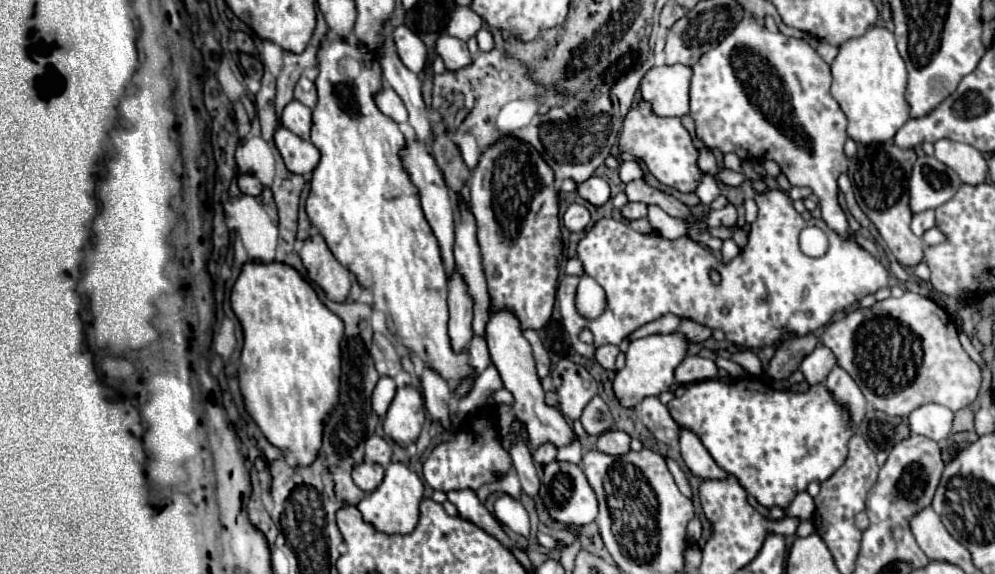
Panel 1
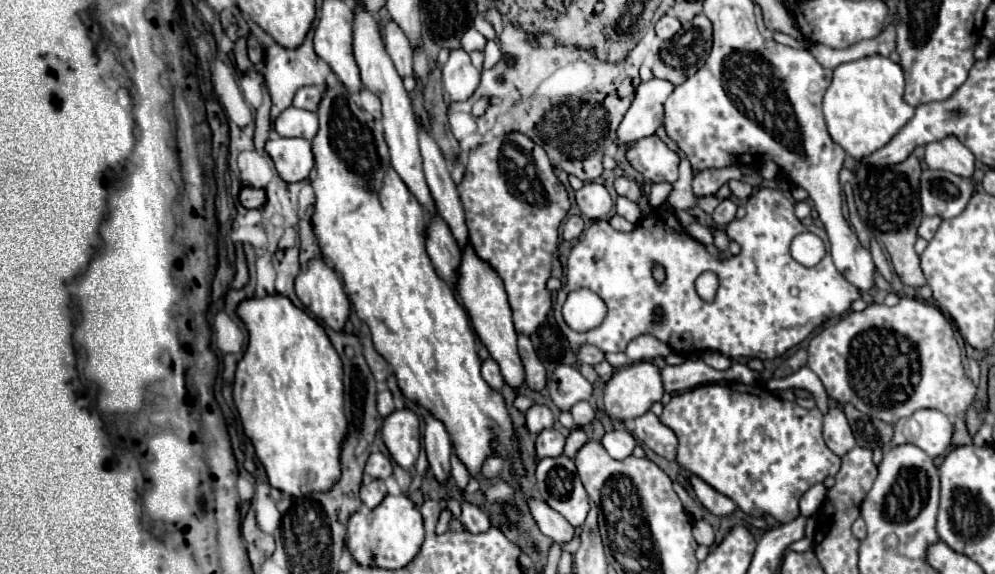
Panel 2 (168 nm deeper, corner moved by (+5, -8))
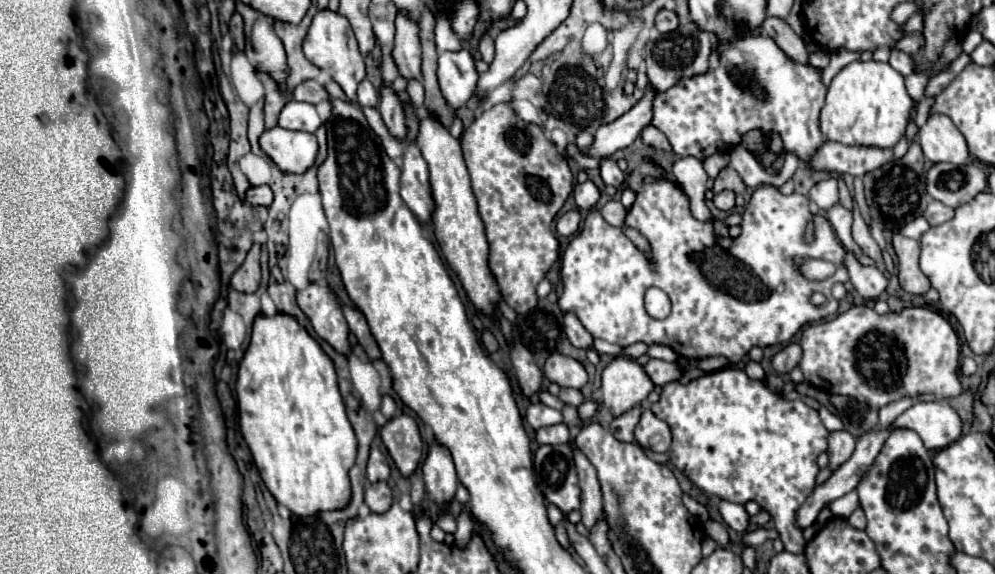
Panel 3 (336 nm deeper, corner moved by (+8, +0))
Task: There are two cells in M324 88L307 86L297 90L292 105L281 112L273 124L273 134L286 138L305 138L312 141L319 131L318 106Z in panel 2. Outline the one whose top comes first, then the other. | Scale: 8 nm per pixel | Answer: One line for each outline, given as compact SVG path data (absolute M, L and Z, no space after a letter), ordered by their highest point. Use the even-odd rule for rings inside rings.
M307 86L297 90L293 97L292 105L310 112L318 111L318 106L324 95L324 88L320 86Z
M291 105L275 119L273 127L273 134L278 136L312 141L319 131L318 114Z

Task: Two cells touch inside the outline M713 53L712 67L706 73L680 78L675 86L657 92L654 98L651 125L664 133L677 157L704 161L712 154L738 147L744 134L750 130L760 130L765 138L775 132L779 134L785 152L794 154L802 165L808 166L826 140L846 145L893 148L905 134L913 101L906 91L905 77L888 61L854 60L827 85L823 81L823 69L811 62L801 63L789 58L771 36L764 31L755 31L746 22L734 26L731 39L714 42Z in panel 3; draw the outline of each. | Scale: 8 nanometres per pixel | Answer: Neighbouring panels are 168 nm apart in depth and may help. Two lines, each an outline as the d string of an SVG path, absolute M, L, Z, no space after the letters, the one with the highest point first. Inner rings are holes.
M746 22L734 26L731 39L714 42L713 53L712 67L706 73L680 78L675 86L657 92L654 98L651 125L664 133L677 157L694 157L704 161L712 154L729 152L731 148L738 147L744 134L750 130L760 130L765 138L775 132L779 134L785 152L794 154L802 165L808 166L826 141L819 125L819 114L827 94L823 69L811 62L801 63L789 58L771 36L764 34L764 31L755 31Z
M854 60L832 78L819 114L820 130L827 141L878 148L893 148L899 142L905 134L913 101L906 91L905 77L888 63Z

